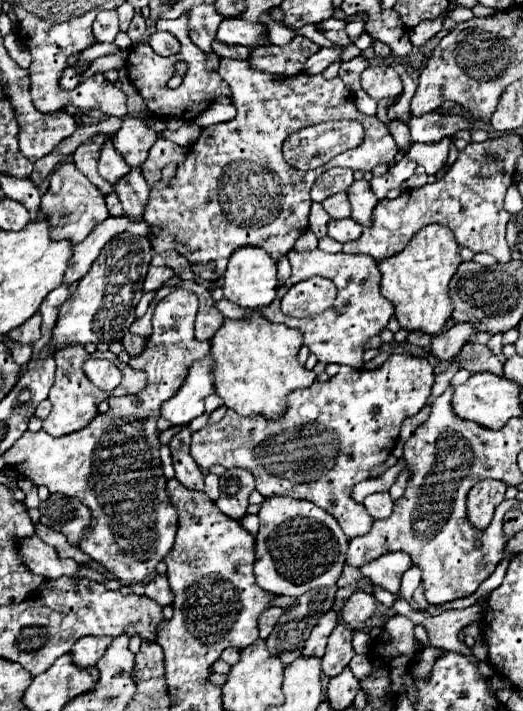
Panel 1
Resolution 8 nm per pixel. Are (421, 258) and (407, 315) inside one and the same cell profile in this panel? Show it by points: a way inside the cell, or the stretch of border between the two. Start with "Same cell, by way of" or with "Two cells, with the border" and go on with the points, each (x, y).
Same cell, by way of (409, 258), (413, 306)

